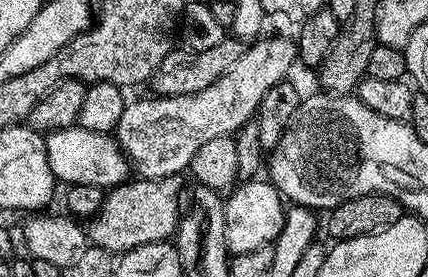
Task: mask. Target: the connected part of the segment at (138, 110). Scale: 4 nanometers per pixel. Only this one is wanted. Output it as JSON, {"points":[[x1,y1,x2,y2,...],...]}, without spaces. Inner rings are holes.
{"points":[[265,37,243,48,236,64,228,67,228,71,224,71,224,75,220,75,212,87,204,87,204,91,183,97,150,95,147,101,131,100,127,104,124,115,120,115,116,140,126,152,126,158,139,178,178,177,185,174,190,168,192,155,196,155,197,149,204,143,217,137,234,135,242,125,255,120,260,99,264,99,268,87,287,80,289,73,286,72,296,65,296,45,293,40]]}

